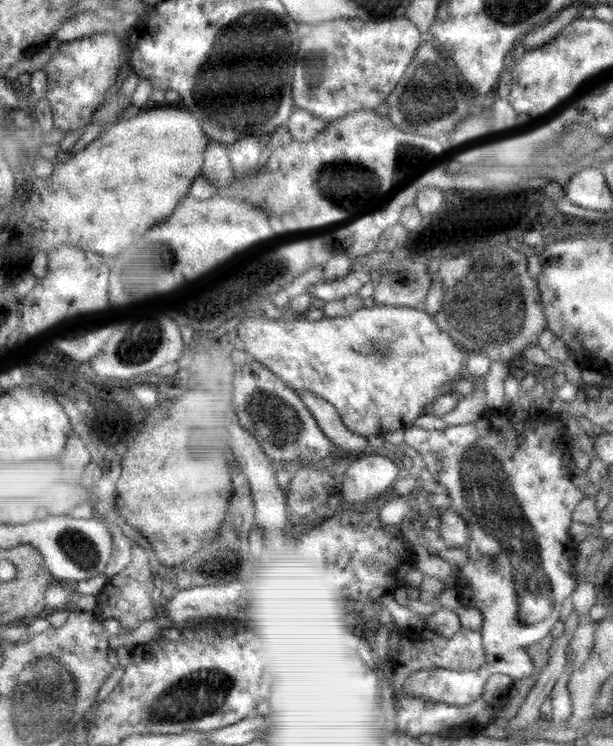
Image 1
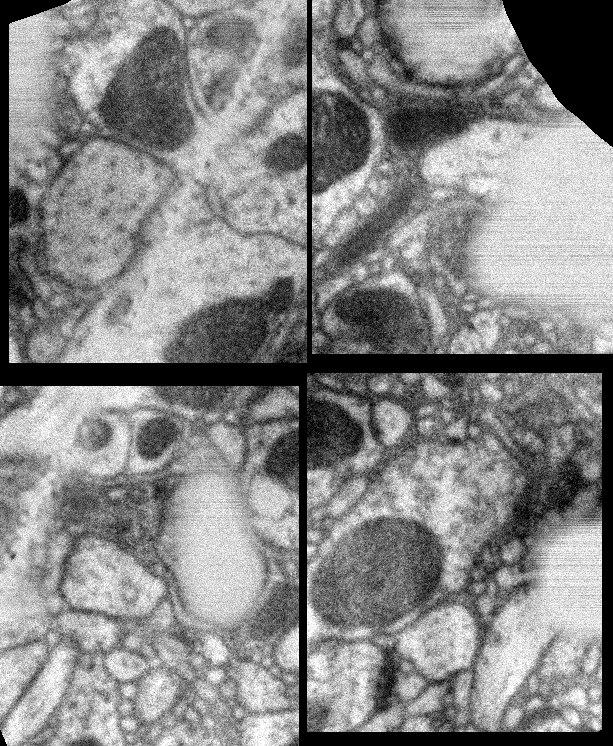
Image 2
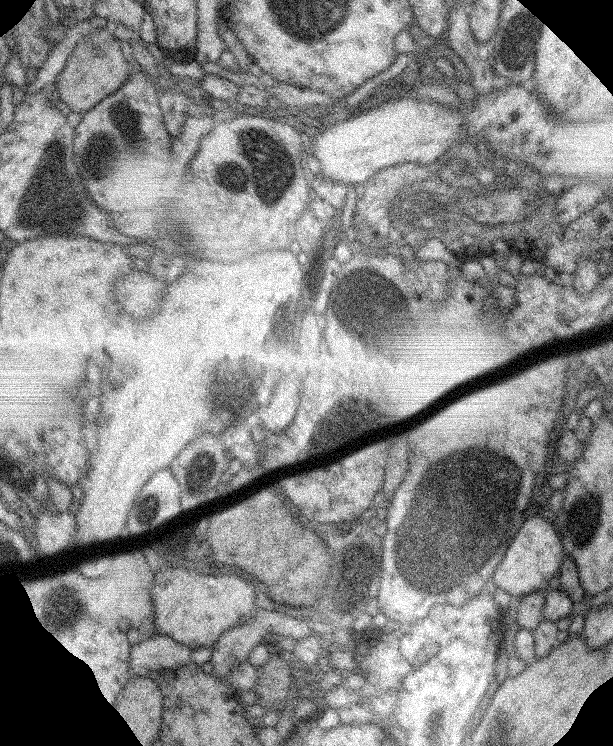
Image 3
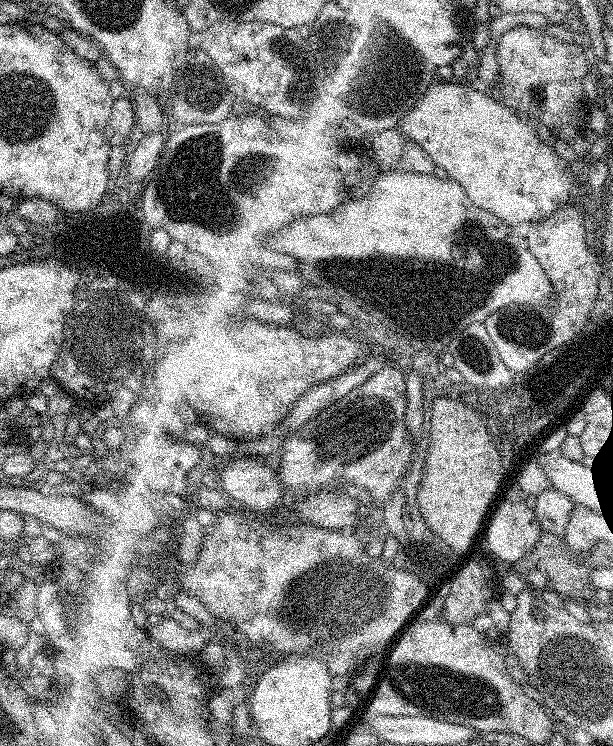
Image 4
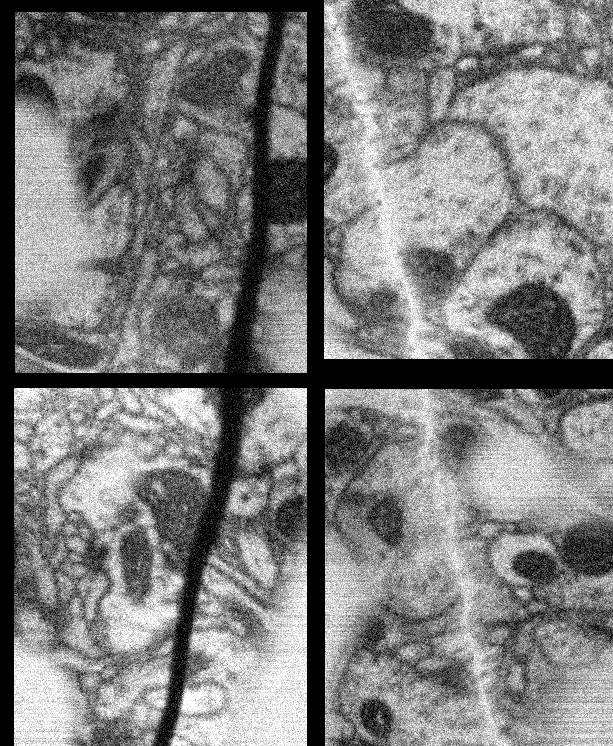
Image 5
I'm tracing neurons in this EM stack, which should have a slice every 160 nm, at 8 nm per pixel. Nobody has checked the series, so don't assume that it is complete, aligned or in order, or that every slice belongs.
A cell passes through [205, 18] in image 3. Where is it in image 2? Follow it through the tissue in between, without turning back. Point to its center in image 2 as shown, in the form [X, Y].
[352, 11]

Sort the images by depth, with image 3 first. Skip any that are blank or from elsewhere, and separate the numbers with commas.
3, 2, 4, 1, 5

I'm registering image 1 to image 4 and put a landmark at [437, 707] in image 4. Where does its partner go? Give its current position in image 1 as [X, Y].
[183, 719]

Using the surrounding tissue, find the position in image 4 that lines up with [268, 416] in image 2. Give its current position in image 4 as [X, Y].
[378, 369]

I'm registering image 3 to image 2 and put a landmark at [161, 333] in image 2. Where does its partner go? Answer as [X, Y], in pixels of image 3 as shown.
[164, 405]

